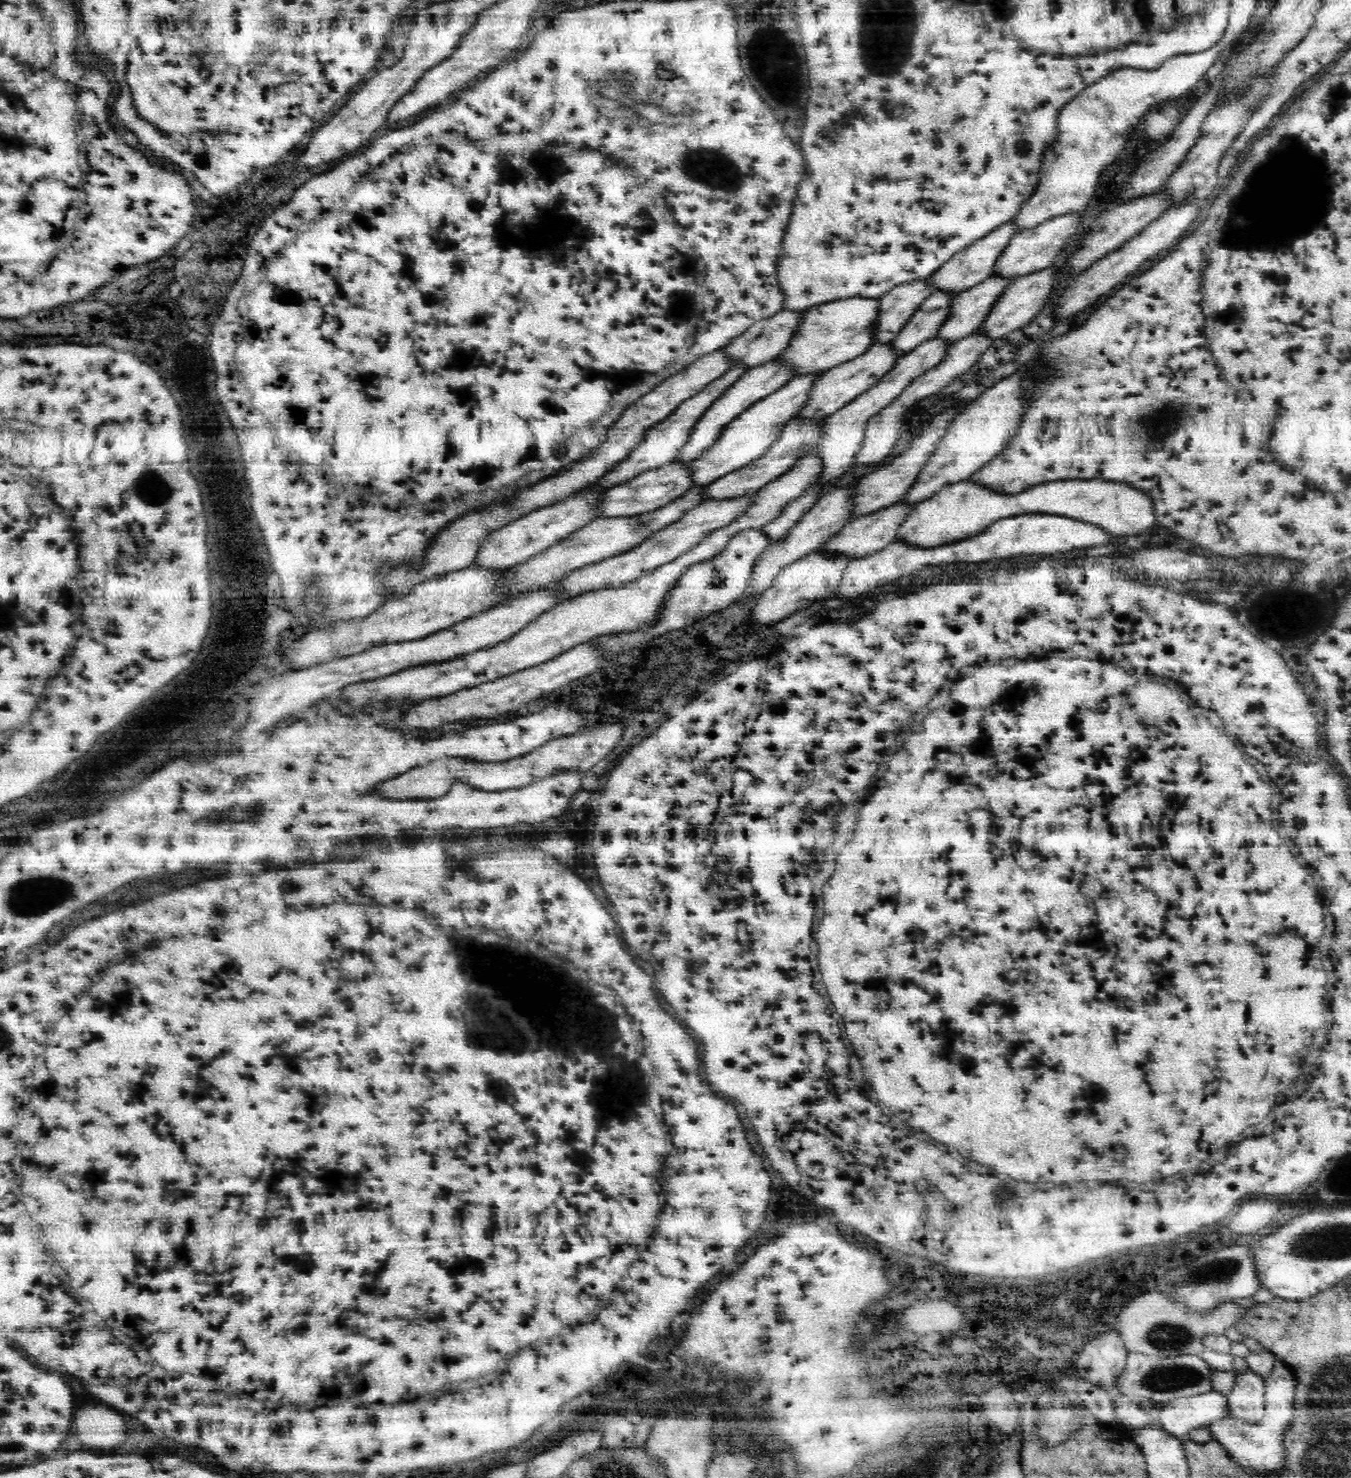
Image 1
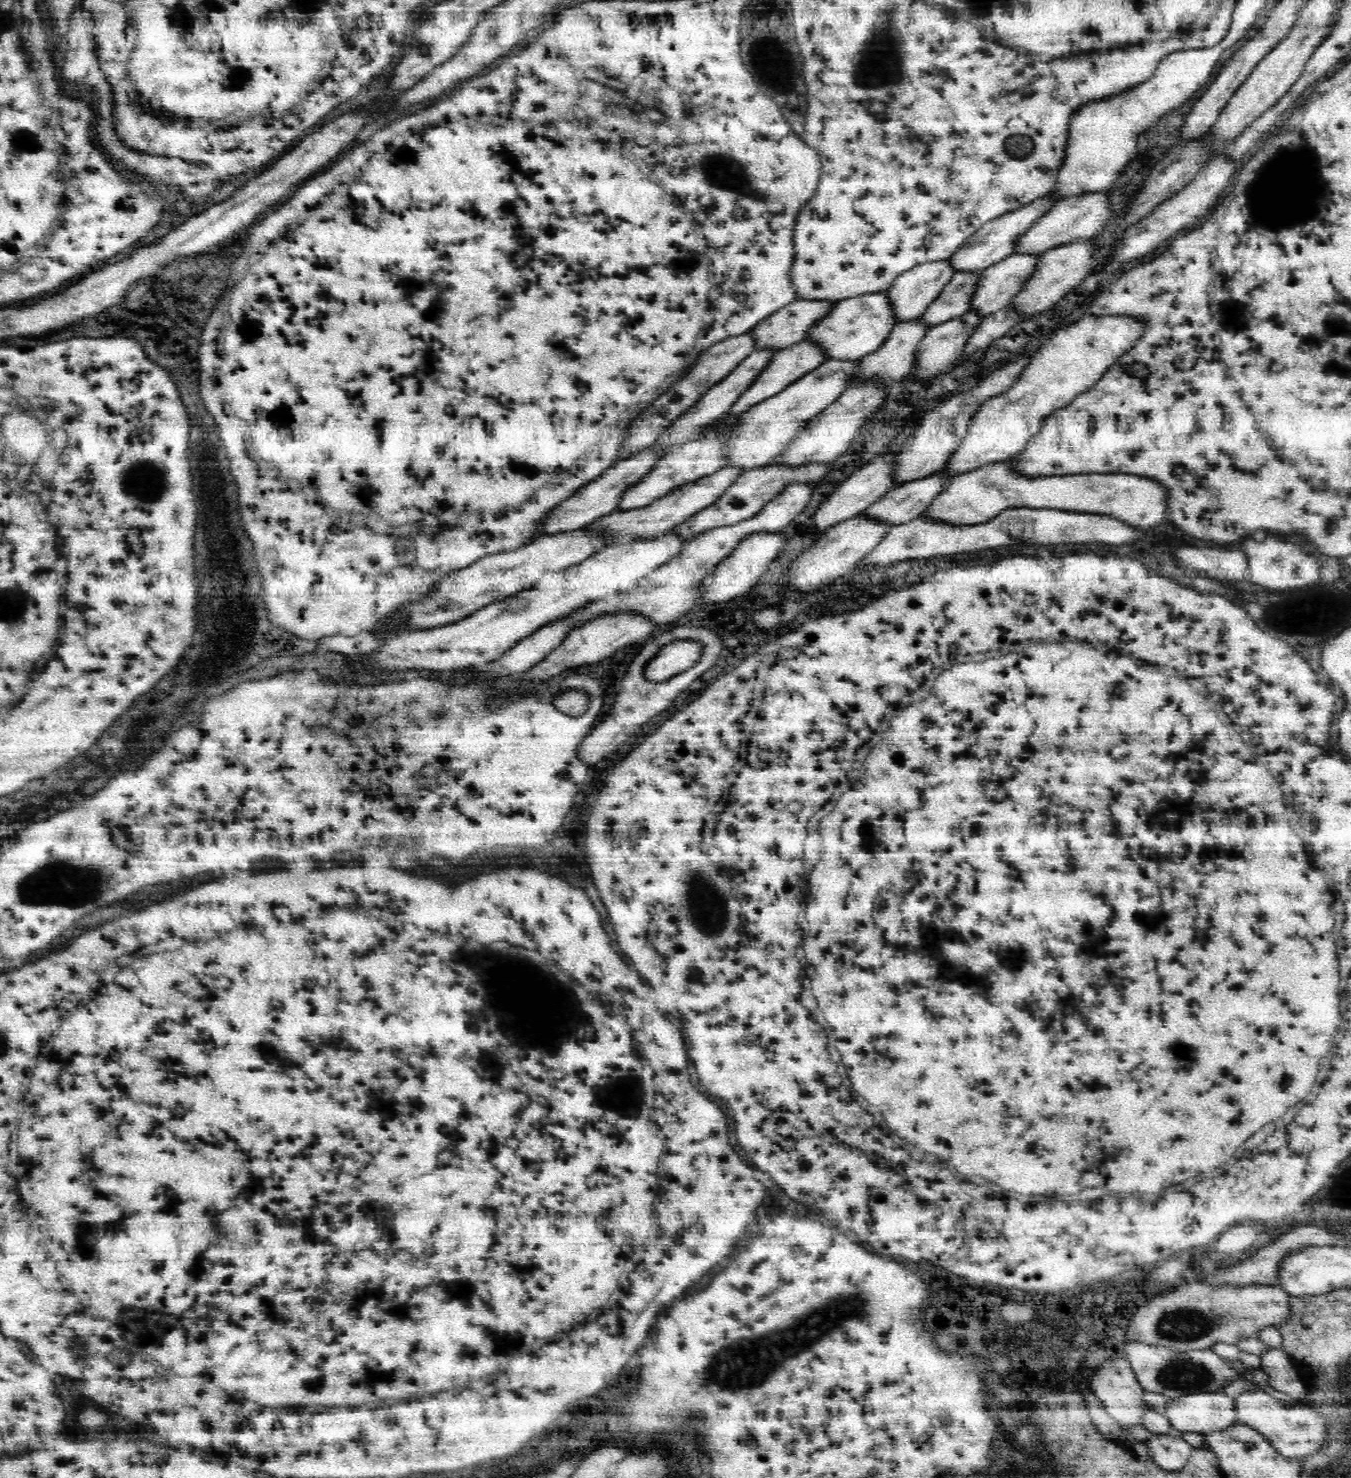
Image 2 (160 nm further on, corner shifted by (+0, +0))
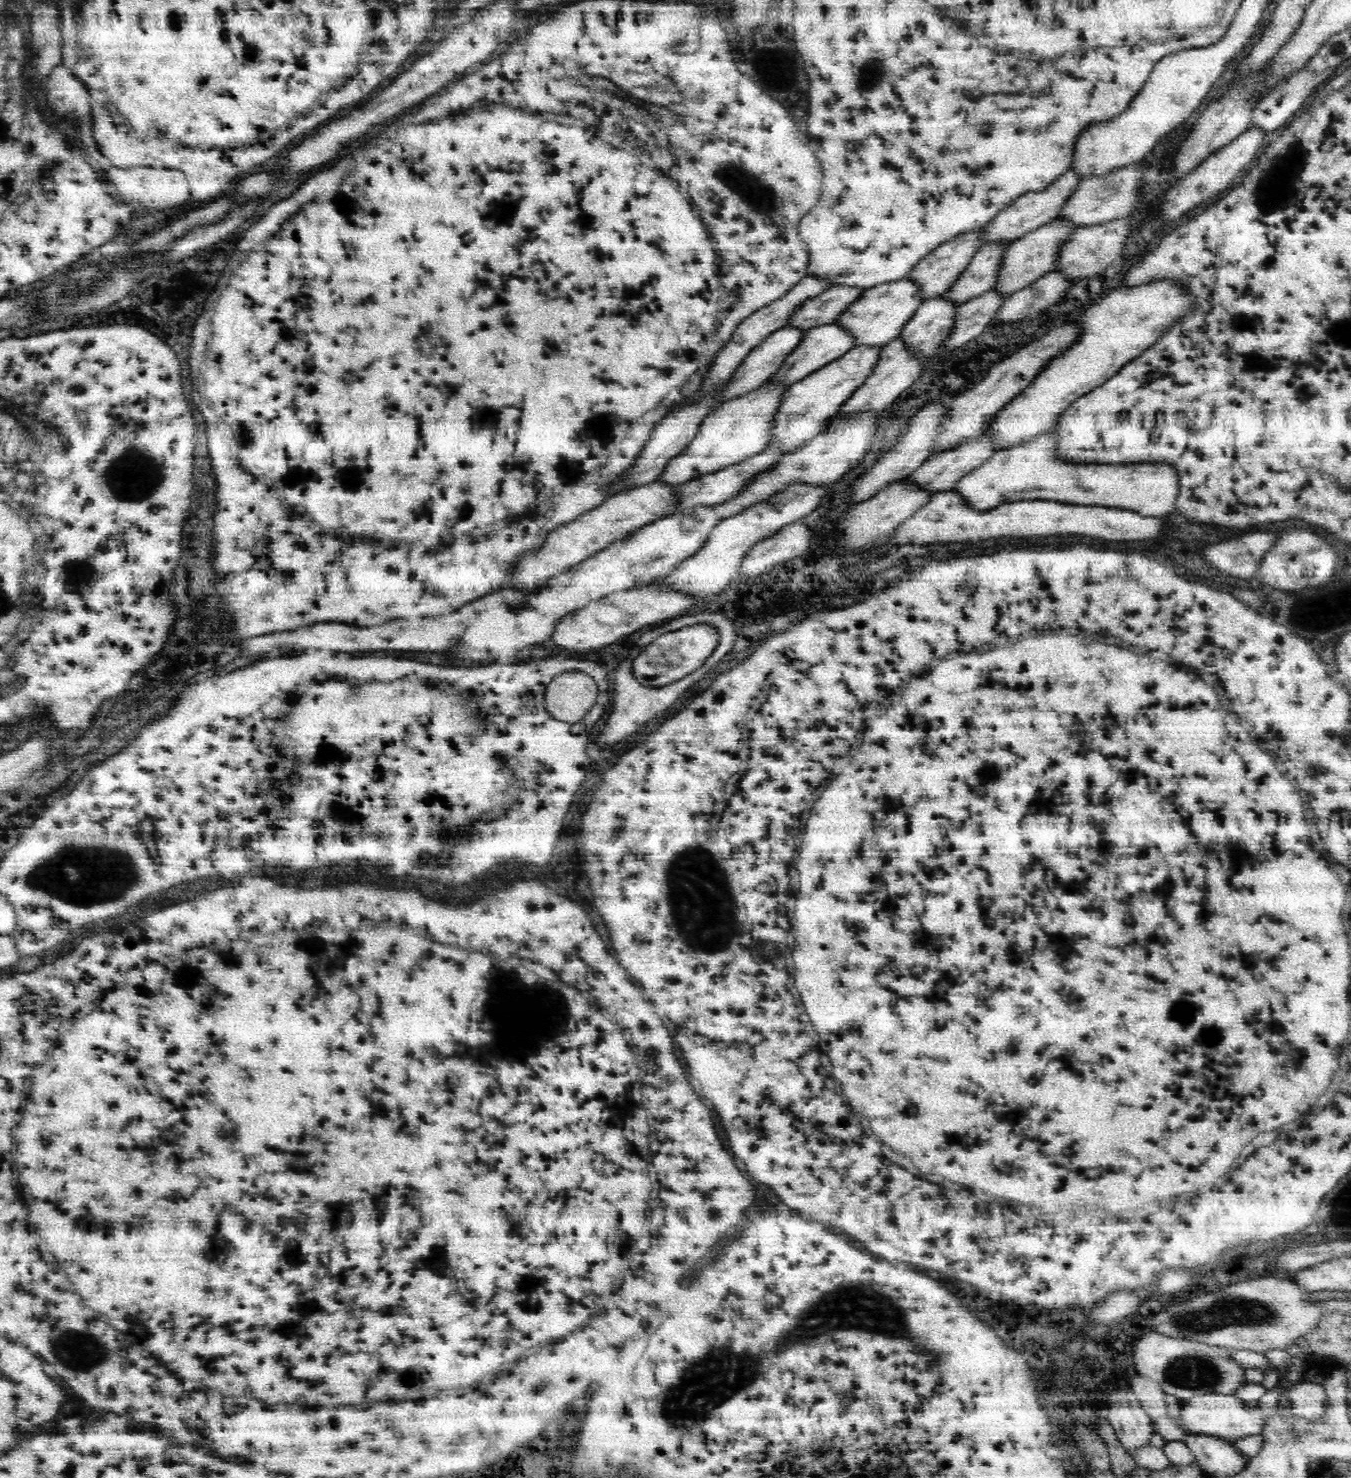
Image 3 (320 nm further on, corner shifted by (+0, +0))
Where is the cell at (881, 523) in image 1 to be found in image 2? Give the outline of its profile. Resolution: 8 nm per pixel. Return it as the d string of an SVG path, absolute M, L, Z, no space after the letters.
M938 471L926 478L900 483L864 510L862 515L868 519L880 519L890 526L904 524L924 513L950 480L950 475Z

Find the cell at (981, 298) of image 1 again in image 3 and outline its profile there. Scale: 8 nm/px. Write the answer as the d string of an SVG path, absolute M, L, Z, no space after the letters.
M1054 219L1045 226L1040 226L1036 230L1032 230L1030 234L1024 234L1017 241L1008 244L1004 258L1002 258L1002 266L1000 266L1000 274L998 280L994 284L994 289L1000 291L1002 295L1010 296L1012 293L1018 292L1031 285L1032 282L1043 277L1056 268L1056 260L1060 254L1060 248L1064 246L1064 242L1068 240L1071 233L1077 230L1072 222L1066 219Z

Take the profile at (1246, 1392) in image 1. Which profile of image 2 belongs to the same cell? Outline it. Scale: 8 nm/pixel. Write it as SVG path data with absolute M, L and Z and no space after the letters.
M1251 1390L1236 1396L1235 1408L1238 1422L1247 1424L1265 1436L1277 1453L1290 1460L1300 1460L1316 1454L1328 1434L1328 1421L1316 1408L1308 1405L1297 1407L1282 1406L1276 1397L1265 1390Z

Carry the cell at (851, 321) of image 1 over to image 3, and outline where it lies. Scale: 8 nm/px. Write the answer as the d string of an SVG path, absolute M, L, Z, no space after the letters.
M908 277L864 289L856 301L848 311L839 316L836 323L840 323L844 329L852 333L856 345L870 346L884 346L887 342L898 337L904 324L914 316L914 312L923 302L918 285Z

